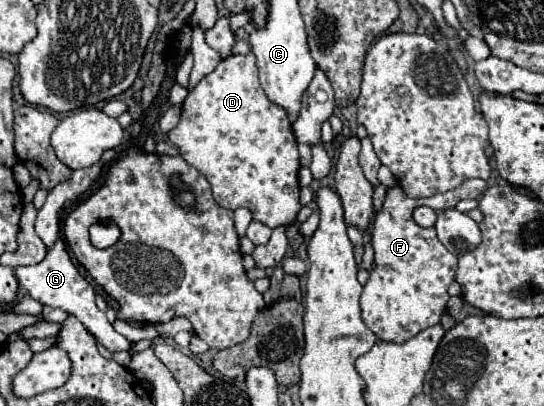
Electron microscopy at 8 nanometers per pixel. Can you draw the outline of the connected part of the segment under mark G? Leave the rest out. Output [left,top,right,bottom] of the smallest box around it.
[16,238,130,352]

